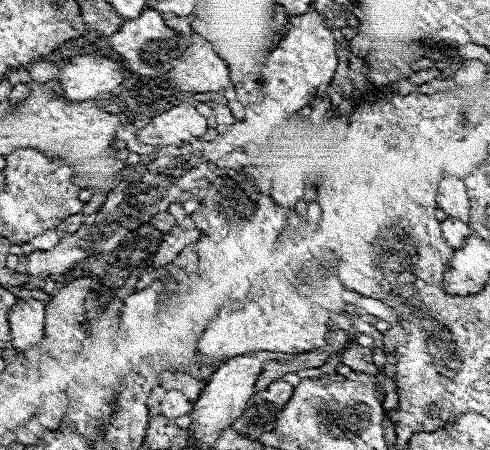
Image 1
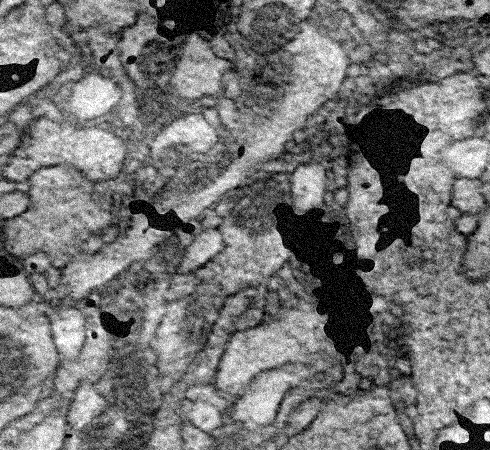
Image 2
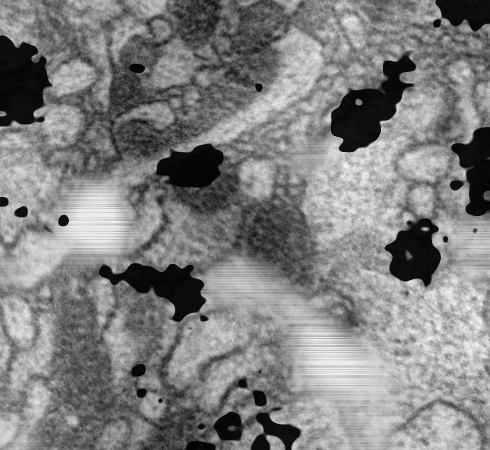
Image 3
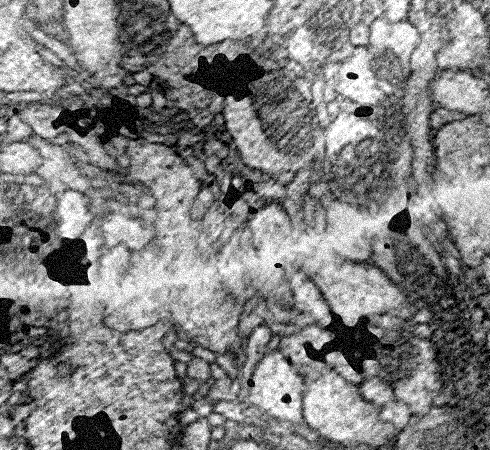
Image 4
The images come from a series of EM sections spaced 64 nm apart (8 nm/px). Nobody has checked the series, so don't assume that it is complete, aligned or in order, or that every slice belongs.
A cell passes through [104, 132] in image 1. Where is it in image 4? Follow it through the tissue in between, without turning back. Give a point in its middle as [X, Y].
[463, 146]

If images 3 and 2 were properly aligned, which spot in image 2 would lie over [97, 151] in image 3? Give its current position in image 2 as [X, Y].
[142, 182]

